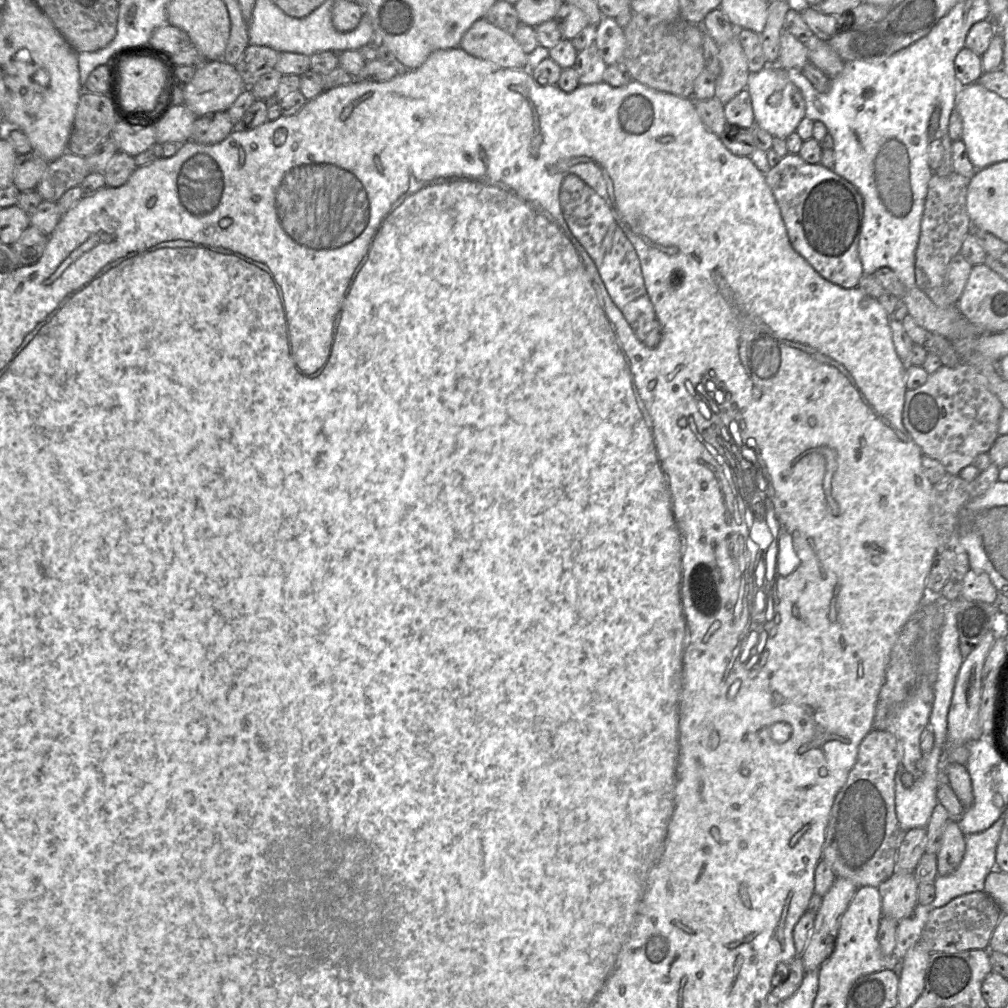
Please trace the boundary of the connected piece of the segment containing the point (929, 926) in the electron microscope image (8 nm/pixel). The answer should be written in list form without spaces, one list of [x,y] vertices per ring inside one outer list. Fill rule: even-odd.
[[[986,892],[967,893],[952,899],[942,907],[931,907],[921,942],[927,946],[927,950],[931,953],[987,950],[991,936],[1002,915],[999,906]]]

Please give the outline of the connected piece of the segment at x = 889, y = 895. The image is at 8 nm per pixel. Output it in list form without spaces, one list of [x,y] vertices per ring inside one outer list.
[[[894,872],[878,887],[882,915],[900,921],[911,915],[918,904],[918,881],[914,872]]]

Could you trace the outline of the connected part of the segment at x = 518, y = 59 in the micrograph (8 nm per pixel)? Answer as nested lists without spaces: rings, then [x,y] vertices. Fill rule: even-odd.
[[[484,18],[471,25],[458,47],[502,68],[526,68],[527,54],[514,37]]]

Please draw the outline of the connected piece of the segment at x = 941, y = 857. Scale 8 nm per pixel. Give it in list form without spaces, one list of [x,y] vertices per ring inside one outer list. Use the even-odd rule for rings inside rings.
[[[950,818],[945,825],[936,854],[939,876],[949,875],[957,869],[965,853],[965,837],[957,821]]]

